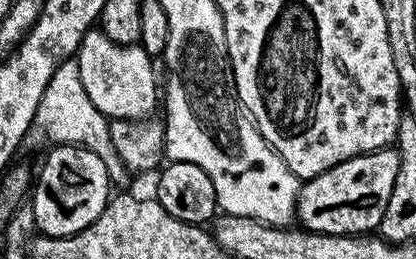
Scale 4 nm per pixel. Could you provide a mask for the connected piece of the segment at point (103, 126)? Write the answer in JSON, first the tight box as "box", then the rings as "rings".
{"box":[21,59,131,193],"rings":[[[75,59],[61,62],[59,68],[55,70],[35,110],[34,120],[24,133],[21,147],[25,151],[34,150],[46,140],[52,142],[50,144],[54,146],[75,145],[91,150],[102,160],[102,164],[106,165],[108,180],[115,193],[125,193],[131,189],[131,171],[122,164],[121,157],[114,151],[114,144],[110,142],[109,119],[98,112],[90,96],[86,95],[86,88],[82,85],[80,66]]]}

